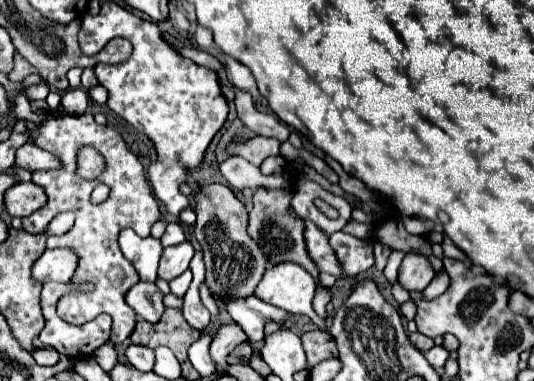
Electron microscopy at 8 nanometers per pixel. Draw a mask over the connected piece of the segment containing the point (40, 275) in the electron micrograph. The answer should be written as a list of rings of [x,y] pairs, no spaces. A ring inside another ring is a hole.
[[[56,248],[46,250],[34,264],[32,264],[32,278],[38,282],[68,282],[76,268],[76,256],[70,250]]]

